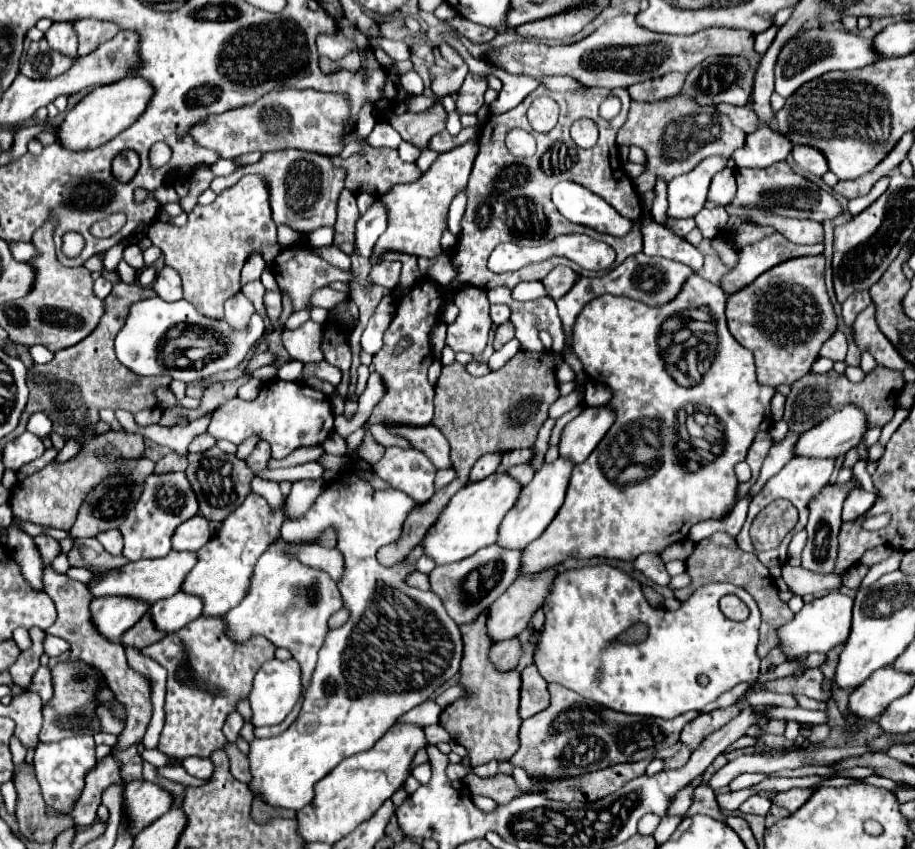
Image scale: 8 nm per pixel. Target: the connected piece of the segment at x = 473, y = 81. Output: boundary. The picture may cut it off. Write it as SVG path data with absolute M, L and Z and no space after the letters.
M468 73L462 89L458 91L458 101L456 101L458 111L460 113L476 113L484 103L486 89L488 89L486 77L478 77L478 75Z

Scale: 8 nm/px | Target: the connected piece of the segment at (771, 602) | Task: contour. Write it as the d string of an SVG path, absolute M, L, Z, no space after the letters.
M714 533L712 537L696 543L694 553L686 559L686 573L690 575L692 583L684 589L674 591L674 597L678 601L684 601L686 597L690 597L690 593L710 581L722 581L722 583L732 583L738 585L742 589L746 589L758 603L760 611L762 611L762 625L760 625L760 643L758 643L758 655L766 657L770 653L770 649L780 645L778 639L778 629L786 623L794 619L794 613L790 611L788 605L784 605L784 601L778 597L778 589L776 585L772 585L772 577L768 573L768 569L764 565L760 565L760 561L756 561L756 555L752 553L742 553L742 549L736 545L736 541L726 535L726 533Z

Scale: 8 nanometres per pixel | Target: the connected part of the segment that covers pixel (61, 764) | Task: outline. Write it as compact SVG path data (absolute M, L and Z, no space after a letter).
M68 737L56 743L38 743L36 755L34 755L34 767L36 767L36 777L42 787L42 795L46 805L50 805L56 813L70 813L74 809L74 803L82 795L84 789L84 779L88 771L94 769L96 765L96 755L94 755L94 739L92 737Z

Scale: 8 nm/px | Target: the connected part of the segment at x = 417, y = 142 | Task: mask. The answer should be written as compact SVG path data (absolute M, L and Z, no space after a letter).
M438 103L434 109L428 109L424 113L408 111L404 115L394 115L390 125L400 133L402 141L408 141L424 151L428 149L428 141L432 139L432 135L446 127L446 113L444 107Z

